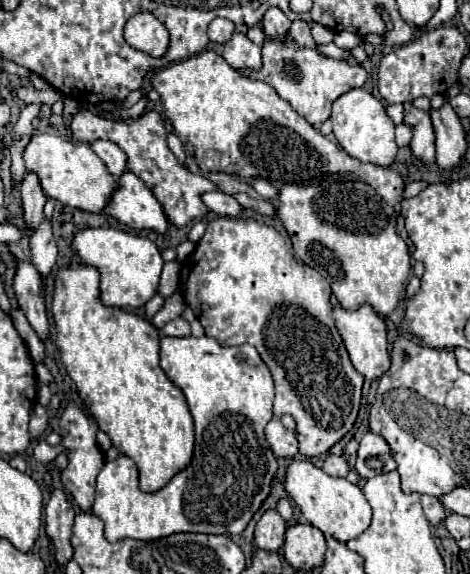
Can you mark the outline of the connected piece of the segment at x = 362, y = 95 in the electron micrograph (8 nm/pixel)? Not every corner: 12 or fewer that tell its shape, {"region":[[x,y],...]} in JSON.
{"region":[[364,87],[332,103],[342,149],[388,167],[394,121]]}

